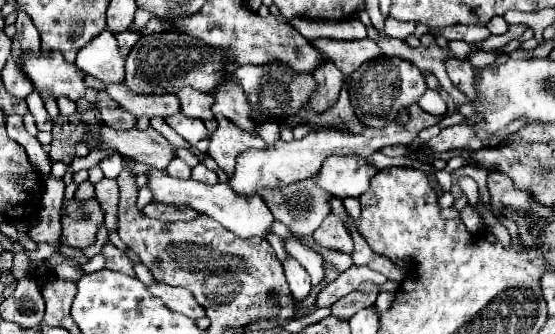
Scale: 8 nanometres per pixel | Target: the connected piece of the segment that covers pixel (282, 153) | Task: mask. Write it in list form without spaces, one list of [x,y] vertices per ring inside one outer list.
[[[418,103],[408,105],[408,121],[390,121],[390,125],[384,125],[382,129],[370,129],[364,127],[364,131],[360,135],[348,133],[344,129],[338,127],[318,127],[316,131],[310,131],[304,139],[300,141],[276,141],[276,145],[268,147],[268,149],[248,149],[246,153],[242,153],[236,161],[236,171],[234,177],[228,181],[228,185],[242,195],[250,195],[250,193],[260,193],[262,189],[282,189],[294,181],[302,181],[306,177],[312,177],[318,173],[318,169],[322,167],[324,159],[330,155],[358,155],[358,157],[370,157],[372,153],[380,151],[386,145],[410,145],[418,133],[424,127],[432,127],[438,125],[440,117],[434,117],[426,111],[422,111],[418,107]]]

